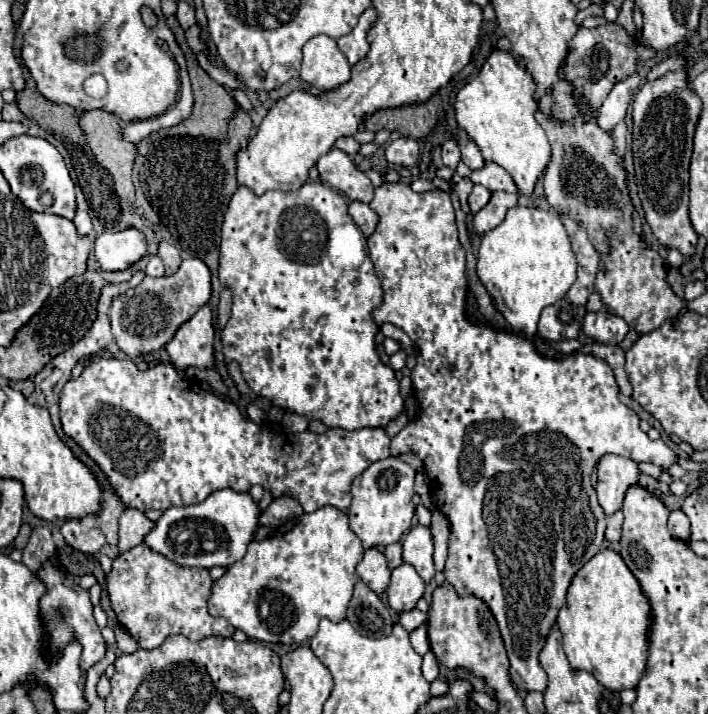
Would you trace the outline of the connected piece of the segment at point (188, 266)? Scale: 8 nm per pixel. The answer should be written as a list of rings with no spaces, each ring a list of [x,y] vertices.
[[[199,258],[183,260],[181,268],[173,276],[163,278],[151,278],[145,276],[145,280],[133,288],[127,290],[123,296],[117,296],[111,304],[111,330],[117,340],[117,346],[121,352],[129,356],[149,354],[153,350],[163,348],[177,328],[167,328],[167,324],[181,324],[189,320],[207,300],[211,298],[211,272],[207,264]]]

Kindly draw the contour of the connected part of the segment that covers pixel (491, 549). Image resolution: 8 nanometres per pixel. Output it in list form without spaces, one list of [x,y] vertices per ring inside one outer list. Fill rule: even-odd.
[[[401,182],[383,184],[383,186],[375,188],[375,196],[369,206],[379,214],[379,224],[377,224],[377,230],[373,232],[373,236],[367,238],[367,248],[369,248],[369,258],[375,266],[375,274],[381,280],[383,292],[385,292],[383,304],[373,312],[373,320],[377,326],[383,326],[385,322],[389,322],[389,324],[405,330],[407,336],[415,342],[415,346],[419,350],[417,366],[411,372],[411,380],[413,380],[415,396],[421,404],[421,414],[417,420],[409,422],[391,440],[391,456],[401,456],[401,454],[411,452],[423,460],[427,476],[431,480],[431,488],[435,490],[435,498],[439,504],[437,508],[447,516],[449,530],[451,530],[449,558],[447,558],[447,564],[443,570],[447,582],[453,584],[455,590],[463,596],[465,594],[479,596],[491,608],[493,616],[497,618],[497,624],[499,624],[499,630],[501,630],[507,654],[509,654],[511,682],[523,692],[531,692],[531,690],[543,692],[547,688],[547,674],[543,672],[543,668],[539,664],[539,652],[545,646],[545,640],[551,632],[551,626],[555,624],[559,608],[565,604],[565,594],[567,594],[567,588],[569,588],[573,576],[603,548],[605,514],[603,514],[603,508],[597,502],[597,494],[589,482],[593,468],[605,454],[615,454],[635,460],[635,462],[653,462],[667,470],[677,460],[677,454],[663,440],[651,440],[639,428],[639,416],[619,400],[619,388],[615,384],[613,370],[603,358],[597,358],[593,354],[583,354],[583,352],[577,352],[577,354],[571,354],[565,358],[547,358],[547,356],[539,354],[535,350],[535,346],[531,344],[531,340],[525,336],[511,334],[511,332],[495,332],[489,326],[475,326],[465,320],[465,314],[463,314],[463,306],[465,306],[465,298],[467,298],[465,296],[467,294],[465,250],[457,238],[455,214],[453,214],[453,206],[451,206],[447,192],[435,190],[435,192],[417,194],[411,190],[409,184],[401,184]],[[451,364],[455,364],[455,370],[449,370]]]

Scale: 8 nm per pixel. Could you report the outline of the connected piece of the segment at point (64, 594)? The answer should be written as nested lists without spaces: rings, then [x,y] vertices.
[[[43,568],[37,572],[37,576],[41,578],[41,582],[45,582],[47,586],[47,594],[39,600],[39,606],[47,618],[47,632],[51,636],[51,646],[53,650],[63,648],[63,644],[67,644],[67,640],[71,640],[73,636],[79,638],[79,642],[83,644],[83,654],[81,654],[81,668],[89,670],[97,660],[103,658],[107,644],[101,636],[101,630],[95,624],[93,618],[93,606],[89,602],[89,594],[85,590],[81,590],[79,586],[65,586],[63,584],[63,572],[59,568]]]

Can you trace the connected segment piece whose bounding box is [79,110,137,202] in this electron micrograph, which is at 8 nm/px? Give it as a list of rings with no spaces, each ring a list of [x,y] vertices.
[[[89,110],[89,112],[83,112],[83,116],[79,118],[79,126],[85,132],[87,144],[89,144],[91,152],[93,152],[93,156],[97,158],[97,162],[113,176],[115,192],[123,200],[133,202],[135,200],[135,188],[133,188],[133,182],[131,182],[131,170],[133,170],[137,150],[135,150],[135,144],[127,144],[121,138],[121,128],[123,128],[121,118],[117,118],[117,116],[109,114],[109,112],[103,112],[103,110]]]

